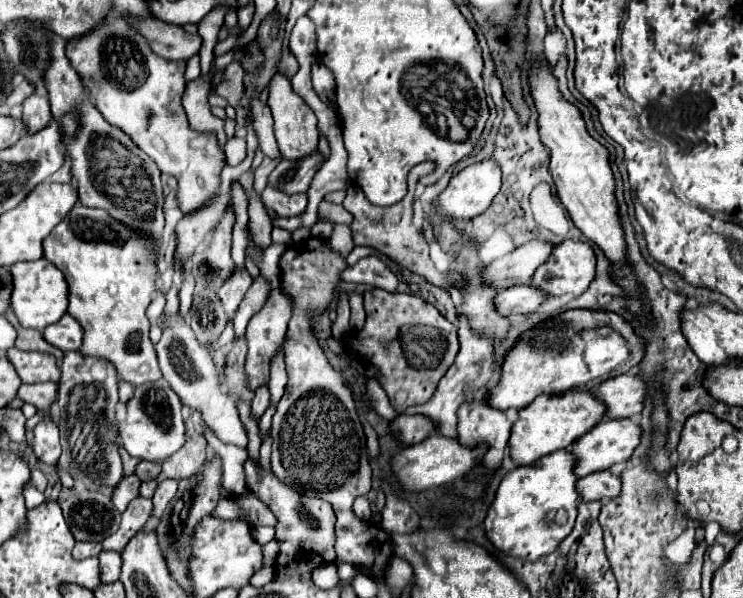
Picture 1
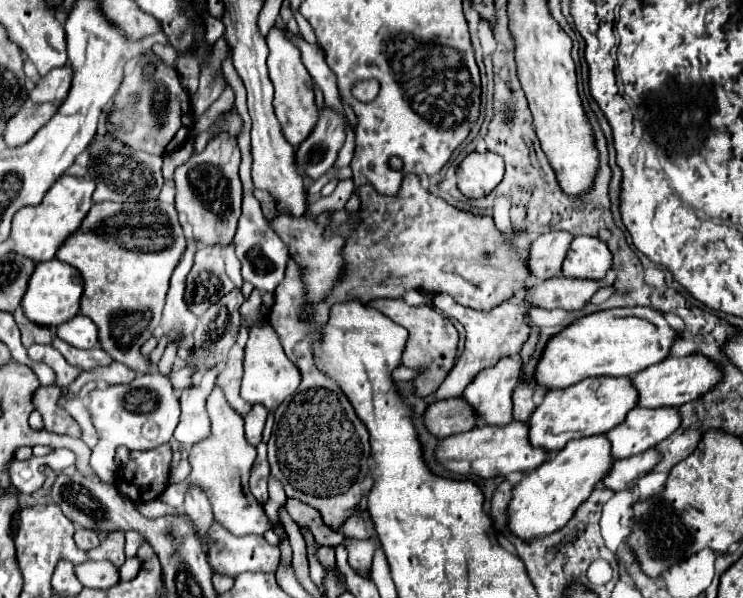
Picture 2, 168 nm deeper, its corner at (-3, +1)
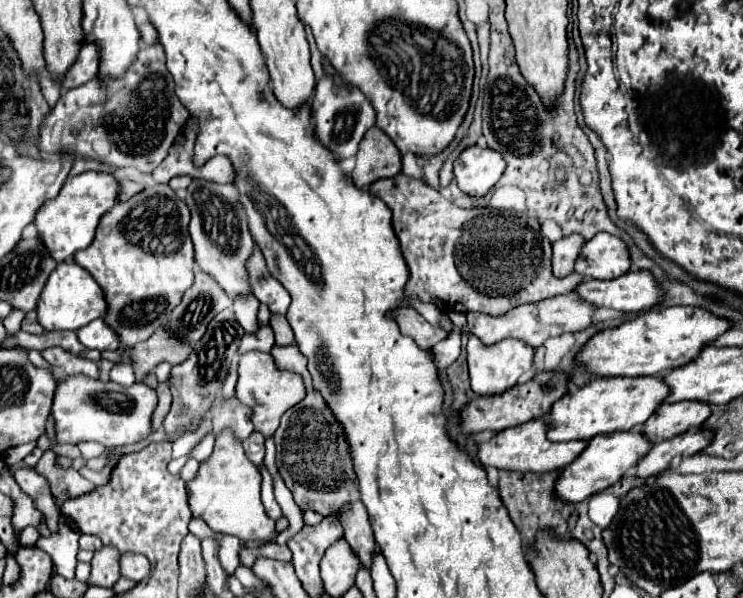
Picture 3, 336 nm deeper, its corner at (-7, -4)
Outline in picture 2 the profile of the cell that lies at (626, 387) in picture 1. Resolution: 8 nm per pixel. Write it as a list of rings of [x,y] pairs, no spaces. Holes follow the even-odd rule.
[[[694,353],[694,355],[684,355],[684,357],[668,357],[666,361],[660,361],[658,365],[652,365],[650,369],[644,369],[642,373],[638,373],[632,383],[640,393],[638,405],[640,407],[648,407],[648,409],[656,409],[656,407],[664,407],[664,405],[684,405],[688,401],[694,401],[698,397],[702,397],[702,393],[710,391],[714,383],[722,381],[722,369],[710,361],[708,357]]]

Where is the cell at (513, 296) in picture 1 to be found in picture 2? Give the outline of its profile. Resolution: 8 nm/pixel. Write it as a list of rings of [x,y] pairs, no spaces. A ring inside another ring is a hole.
[[[552,277],[548,281],[542,281],[538,285],[532,285],[526,295],[530,295],[530,301],[542,309],[582,309],[586,303],[590,303],[592,295],[600,289],[600,281],[582,281],[572,277]]]

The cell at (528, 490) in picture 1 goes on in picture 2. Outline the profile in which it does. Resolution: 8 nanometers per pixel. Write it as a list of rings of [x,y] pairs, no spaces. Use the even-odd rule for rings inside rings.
[[[604,435],[584,437],[570,441],[558,453],[552,453],[544,465],[526,473],[520,483],[514,485],[512,501],[508,507],[510,529],[522,539],[532,539],[540,535],[550,535],[562,529],[574,515],[580,503],[584,503],[614,465],[610,453],[610,441]]]

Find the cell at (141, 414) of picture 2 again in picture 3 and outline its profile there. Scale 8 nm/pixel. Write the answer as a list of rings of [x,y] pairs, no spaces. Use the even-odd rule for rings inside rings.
[[[66,376],[66,380],[56,388],[52,404],[56,438],[60,444],[78,444],[82,440],[94,440],[104,446],[138,444],[154,432],[152,414],[156,406],[156,390],[142,382],[120,386],[116,382],[100,382],[86,376]]]

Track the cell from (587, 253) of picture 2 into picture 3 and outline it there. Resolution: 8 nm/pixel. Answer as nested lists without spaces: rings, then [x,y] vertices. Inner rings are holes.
[[[600,232],[580,250],[574,272],[584,278],[612,280],[626,274],[628,268],[630,254],[626,244],[608,232]]]

